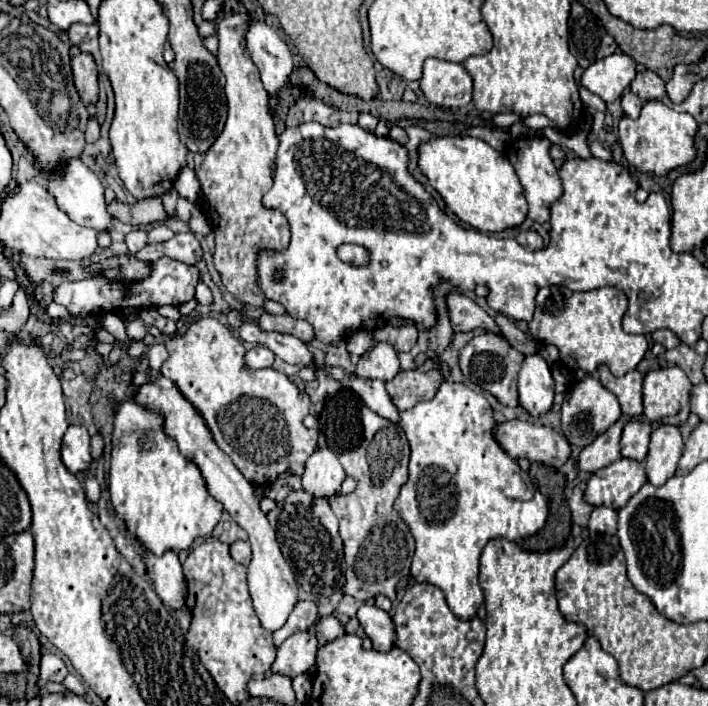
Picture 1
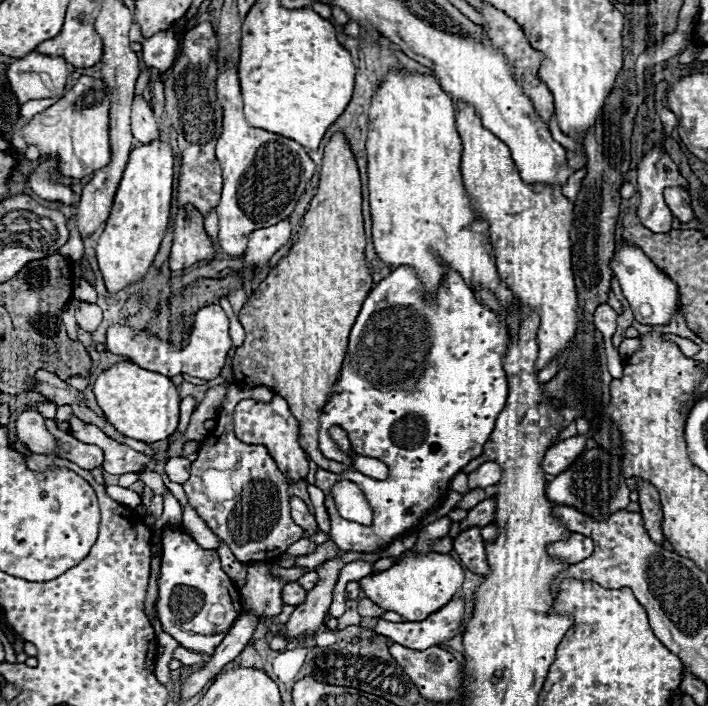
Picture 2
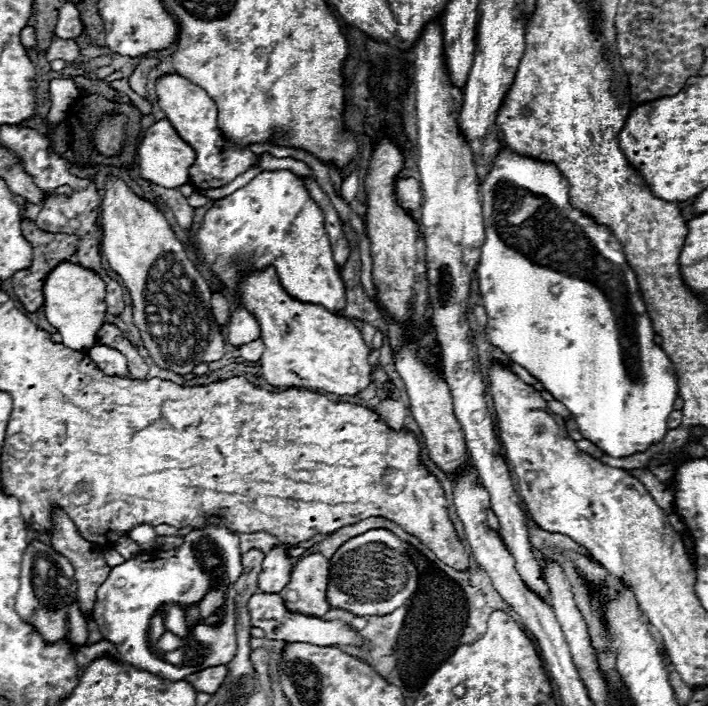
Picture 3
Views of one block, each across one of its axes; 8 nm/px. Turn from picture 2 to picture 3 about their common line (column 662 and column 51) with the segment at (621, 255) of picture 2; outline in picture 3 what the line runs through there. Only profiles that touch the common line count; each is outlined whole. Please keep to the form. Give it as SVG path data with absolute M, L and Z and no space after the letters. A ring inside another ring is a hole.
M64 262L48 274L44 282L44 312L48 322L62 336L64 346L86 352L96 344L98 338L96 332L104 324L104 316L106 316L104 296L106 296L106 286L102 278L90 268Z

